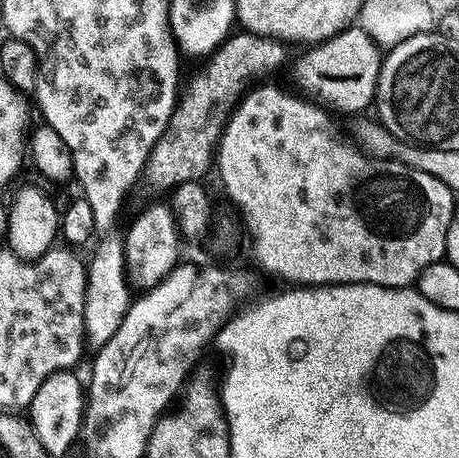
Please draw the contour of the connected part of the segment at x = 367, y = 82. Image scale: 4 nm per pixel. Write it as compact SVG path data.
M346 26L337 35L322 39L310 48L313 49L303 53L297 60L297 78L313 95L310 97L341 112L361 112L368 104L370 107L374 103L383 52L364 29Z

